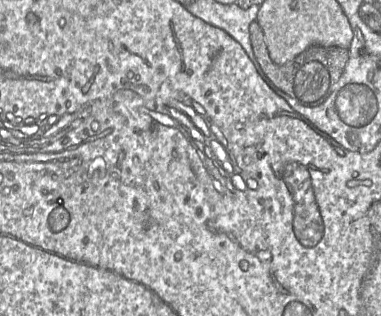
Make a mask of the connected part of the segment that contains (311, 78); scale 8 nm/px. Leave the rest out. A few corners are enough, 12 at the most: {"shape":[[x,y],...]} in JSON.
{"shape":[[255,20],[251,46],[261,69],[304,106],[332,93],[349,51],[310,46],[278,65]]}

